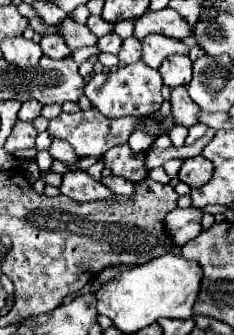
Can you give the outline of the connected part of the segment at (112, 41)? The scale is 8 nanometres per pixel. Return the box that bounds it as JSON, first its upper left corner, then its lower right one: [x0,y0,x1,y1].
[96,34,122,54]

